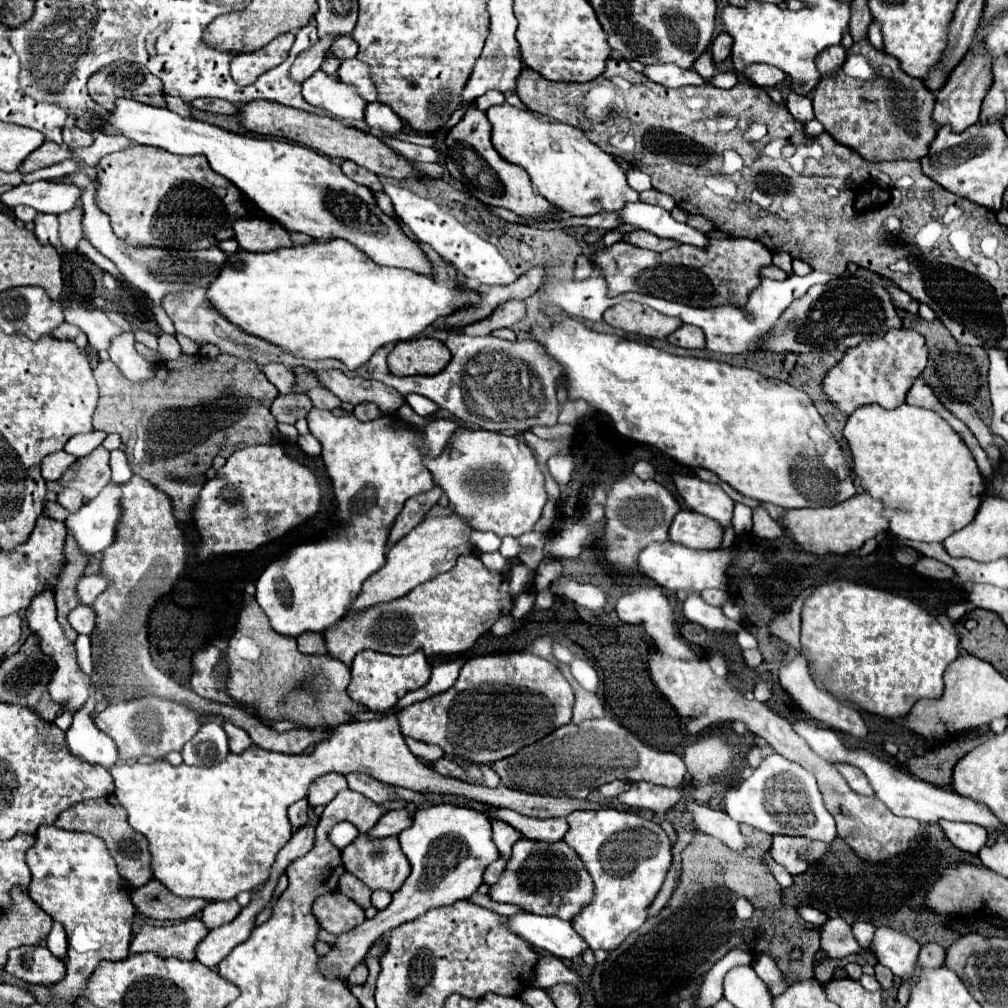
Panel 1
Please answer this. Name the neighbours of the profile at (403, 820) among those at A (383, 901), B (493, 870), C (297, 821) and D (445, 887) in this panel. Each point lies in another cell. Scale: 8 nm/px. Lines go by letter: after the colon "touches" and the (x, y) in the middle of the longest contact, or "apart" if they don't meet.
A: apart
B: apart
C: apart
D: touches (407, 827)

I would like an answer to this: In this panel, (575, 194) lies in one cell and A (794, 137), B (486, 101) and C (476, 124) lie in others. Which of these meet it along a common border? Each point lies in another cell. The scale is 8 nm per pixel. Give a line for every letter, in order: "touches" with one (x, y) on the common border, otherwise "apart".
A: touches (573, 126)
B: touches (494, 105)
C: touches (517, 166)

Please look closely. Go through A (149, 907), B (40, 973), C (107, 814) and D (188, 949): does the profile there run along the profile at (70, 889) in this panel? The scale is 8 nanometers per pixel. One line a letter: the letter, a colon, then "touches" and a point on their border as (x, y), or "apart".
A: touches (133, 902)
B: touches (64, 974)
C: touches (105, 844)
D: touches (129, 944)

